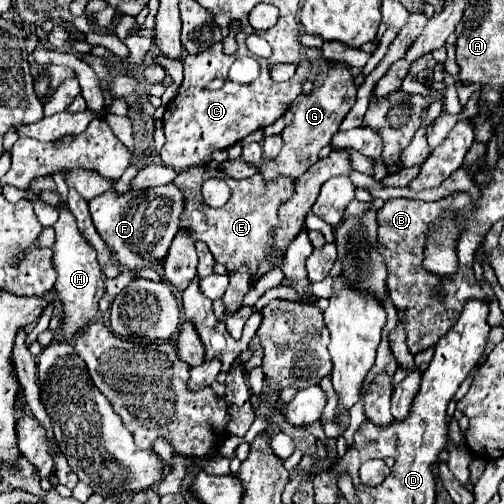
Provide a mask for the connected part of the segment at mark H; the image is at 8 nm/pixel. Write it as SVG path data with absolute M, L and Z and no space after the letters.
M58 208L60 216L56 224L52 226L56 232L56 242L52 246L52 264L58 272L58 280L54 290L58 292L58 298L64 308L64 338L72 340L76 332L80 332L88 322L92 322L98 314L98 300L104 294L104 280L102 280L102 268L96 260L96 248L88 244L88 240L80 234L76 226L76 218L72 216L70 208Z

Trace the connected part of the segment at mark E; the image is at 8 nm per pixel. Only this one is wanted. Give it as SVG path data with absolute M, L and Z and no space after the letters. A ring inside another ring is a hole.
M192 166L174 178L174 184L182 188L184 200L186 200L180 228L188 228L196 242L198 240L206 242L210 252L214 254L214 260L224 264L228 272L236 272L240 264L242 266L246 264L254 280L260 260L268 260L270 254L274 252L272 236L274 236L274 228L280 226L278 208L280 204L288 202L294 196L294 180L290 176L278 176L276 180L264 180L260 174L246 178L246 180L234 180L224 174L216 174L226 180L232 196L222 208L210 208L202 200L202 182L210 176L214 174L208 172L204 166Z

